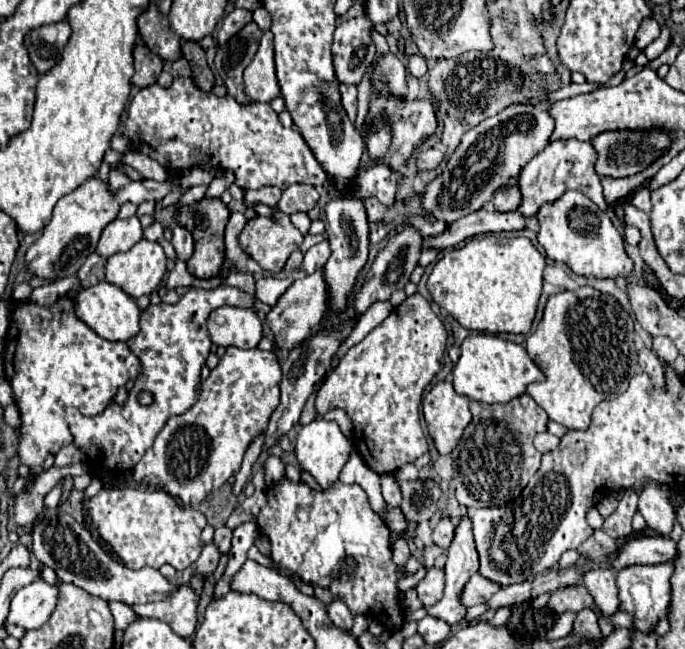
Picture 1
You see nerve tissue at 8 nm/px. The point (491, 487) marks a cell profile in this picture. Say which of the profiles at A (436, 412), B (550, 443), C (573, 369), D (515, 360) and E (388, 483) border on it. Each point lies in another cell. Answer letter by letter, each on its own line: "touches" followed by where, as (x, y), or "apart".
A: touches (465, 428)
B: touches (533, 442)
C: touches (538, 405)
D: touches (497, 403)
E: apart

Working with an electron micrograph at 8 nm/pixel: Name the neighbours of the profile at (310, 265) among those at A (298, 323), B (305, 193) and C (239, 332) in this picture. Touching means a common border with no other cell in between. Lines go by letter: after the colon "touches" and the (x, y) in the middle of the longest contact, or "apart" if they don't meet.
A: touches (314, 271)
B: apart
C: apart

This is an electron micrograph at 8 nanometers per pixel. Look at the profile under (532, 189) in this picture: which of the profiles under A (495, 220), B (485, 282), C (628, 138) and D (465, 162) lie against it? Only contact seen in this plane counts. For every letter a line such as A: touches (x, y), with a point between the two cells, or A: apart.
A: touches (520, 215)
B: apart
C: touches (594, 159)
D: touches (531, 159)

